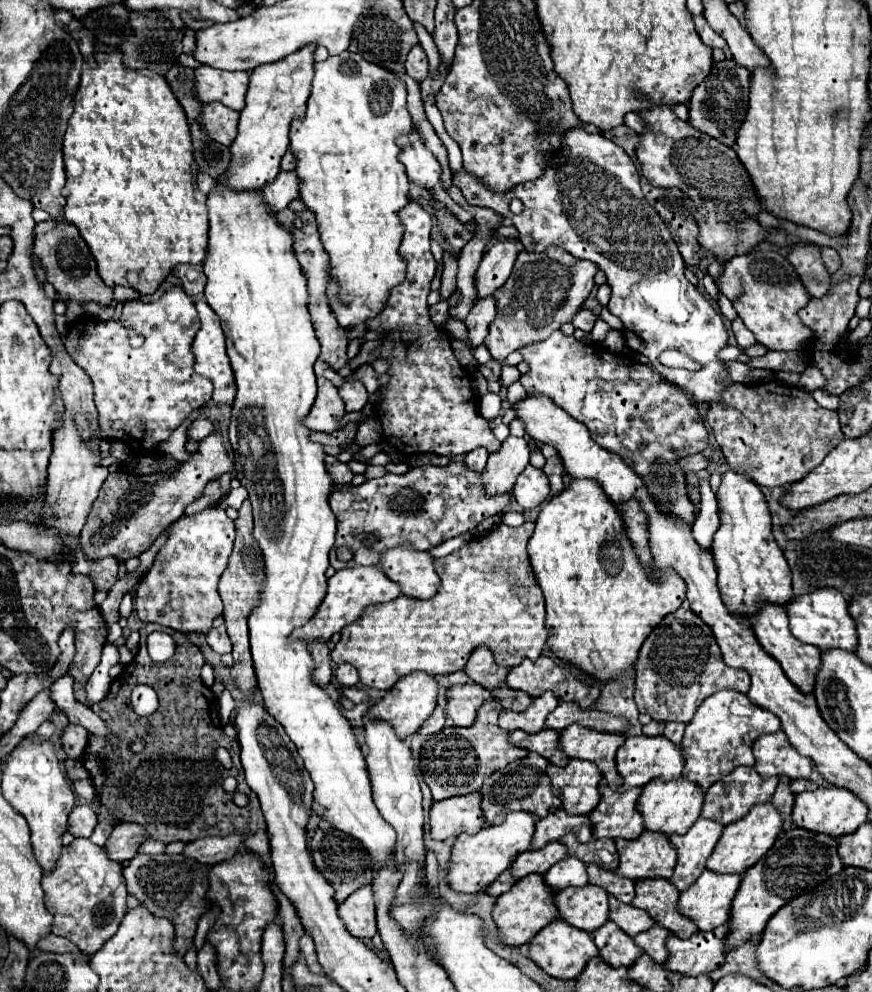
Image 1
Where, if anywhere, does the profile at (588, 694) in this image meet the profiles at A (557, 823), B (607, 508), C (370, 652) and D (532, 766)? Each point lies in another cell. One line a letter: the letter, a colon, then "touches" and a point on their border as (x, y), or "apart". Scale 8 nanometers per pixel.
A: apart
B: touches (559, 662)
C: touches (526, 658)
D: apart

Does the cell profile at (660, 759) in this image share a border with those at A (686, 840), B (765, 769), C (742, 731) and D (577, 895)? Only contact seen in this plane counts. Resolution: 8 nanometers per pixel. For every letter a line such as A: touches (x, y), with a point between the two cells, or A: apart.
A: apart
B: apart
C: touches (683, 759)
D: apart

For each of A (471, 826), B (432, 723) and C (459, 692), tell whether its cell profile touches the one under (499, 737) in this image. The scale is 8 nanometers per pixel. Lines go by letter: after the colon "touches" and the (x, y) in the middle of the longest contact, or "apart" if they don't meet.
A: touches (456, 796)
B: touches (437, 732)
C: touches (475, 716)

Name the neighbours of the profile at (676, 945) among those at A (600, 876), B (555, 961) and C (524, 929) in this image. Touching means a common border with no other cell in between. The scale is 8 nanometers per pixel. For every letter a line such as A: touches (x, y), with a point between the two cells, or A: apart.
A: apart
B: apart
C: apart

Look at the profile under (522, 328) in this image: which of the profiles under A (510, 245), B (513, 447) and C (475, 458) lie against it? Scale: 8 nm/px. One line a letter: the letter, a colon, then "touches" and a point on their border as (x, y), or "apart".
A: touches (511, 271)
B: apart
C: apart

